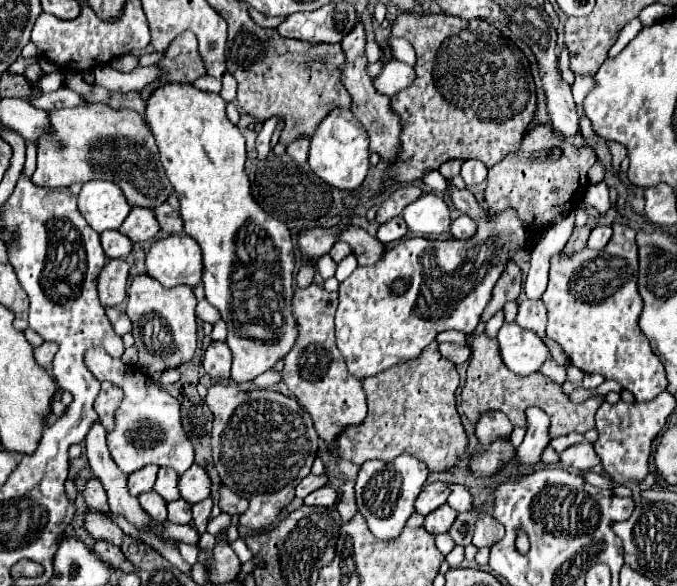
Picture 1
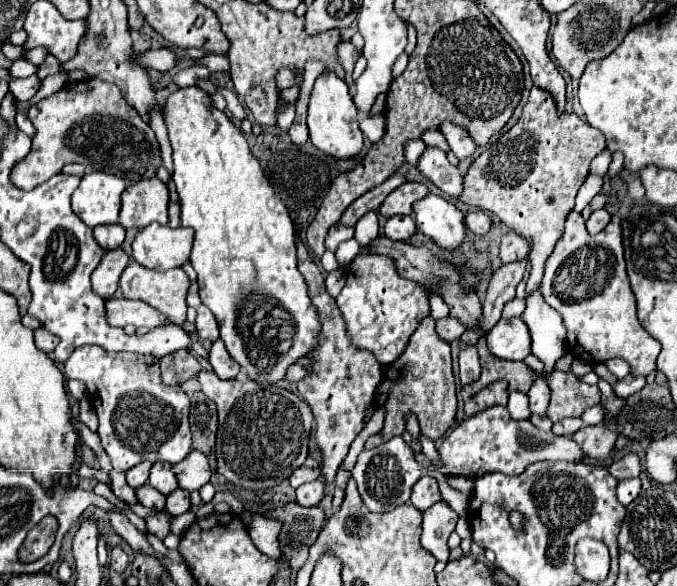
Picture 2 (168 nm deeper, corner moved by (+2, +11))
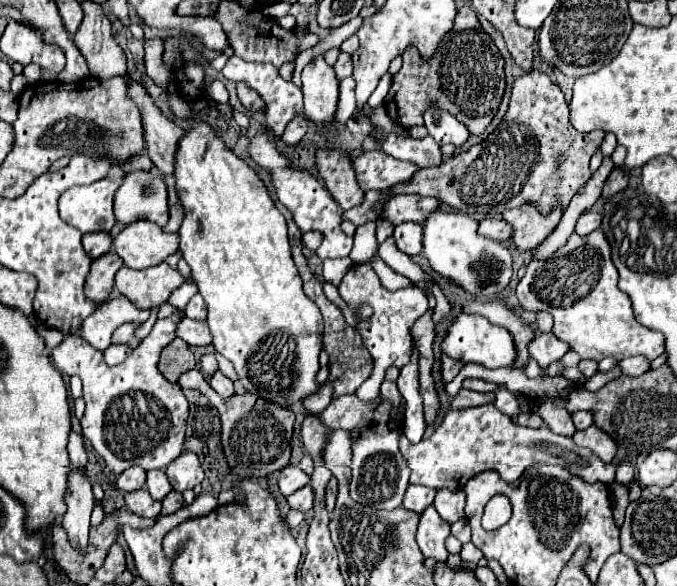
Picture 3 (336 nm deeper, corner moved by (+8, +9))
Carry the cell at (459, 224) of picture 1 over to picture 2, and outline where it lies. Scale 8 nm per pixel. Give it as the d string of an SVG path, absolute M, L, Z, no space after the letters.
M470 212L470 214L466 214L466 226L468 226L470 232L484 236L486 232L490 232L492 220L486 212Z

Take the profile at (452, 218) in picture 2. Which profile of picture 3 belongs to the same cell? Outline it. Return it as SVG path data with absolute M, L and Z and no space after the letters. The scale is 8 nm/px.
M434 210L424 222L424 256L430 266L442 274L452 278L466 292L476 298L494 298L500 290L504 290L512 276L512 256L510 250L502 242L494 242L476 234L478 222L462 212L444 212Z

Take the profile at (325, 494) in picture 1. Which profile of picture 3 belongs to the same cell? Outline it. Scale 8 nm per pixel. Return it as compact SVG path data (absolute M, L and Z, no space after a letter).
M304 486L304 488L300 488L288 496L290 508L300 510L300 512L308 512L312 508L312 502L314 502L314 494L312 494L310 486Z

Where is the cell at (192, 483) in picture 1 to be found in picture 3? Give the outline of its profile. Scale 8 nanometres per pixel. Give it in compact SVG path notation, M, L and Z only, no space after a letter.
M182 452L166 468L166 476L174 490L184 492L184 490L192 490L196 484L200 484L204 480L204 470L194 452Z

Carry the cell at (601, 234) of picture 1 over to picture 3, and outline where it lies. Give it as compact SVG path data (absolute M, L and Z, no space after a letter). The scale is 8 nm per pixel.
M584 212L576 224L576 232L580 236L588 236L590 232L594 232L596 228L600 228L602 224L602 214L598 212Z

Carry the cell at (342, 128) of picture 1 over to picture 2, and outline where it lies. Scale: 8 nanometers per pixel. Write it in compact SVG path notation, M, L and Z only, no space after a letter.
M334 72L320 74L312 88L310 106L308 106L308 128L310 128L312 144L330 156L350 158L358 154L362 148L364 134L358 128L358 110L348 92L348 84Z

